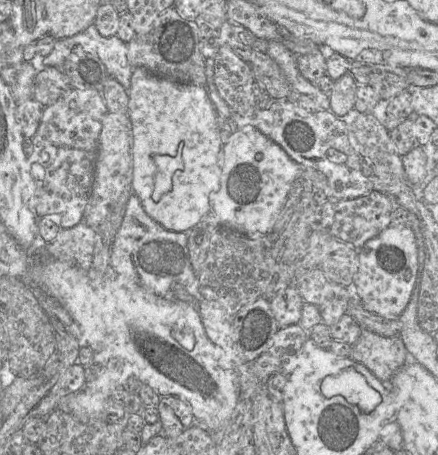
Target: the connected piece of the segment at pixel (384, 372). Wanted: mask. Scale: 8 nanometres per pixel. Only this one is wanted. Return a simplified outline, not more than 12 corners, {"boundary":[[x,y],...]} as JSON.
{"boundary":[[364,328],[351,358],[388,383],[410,357],[400,336]]}

